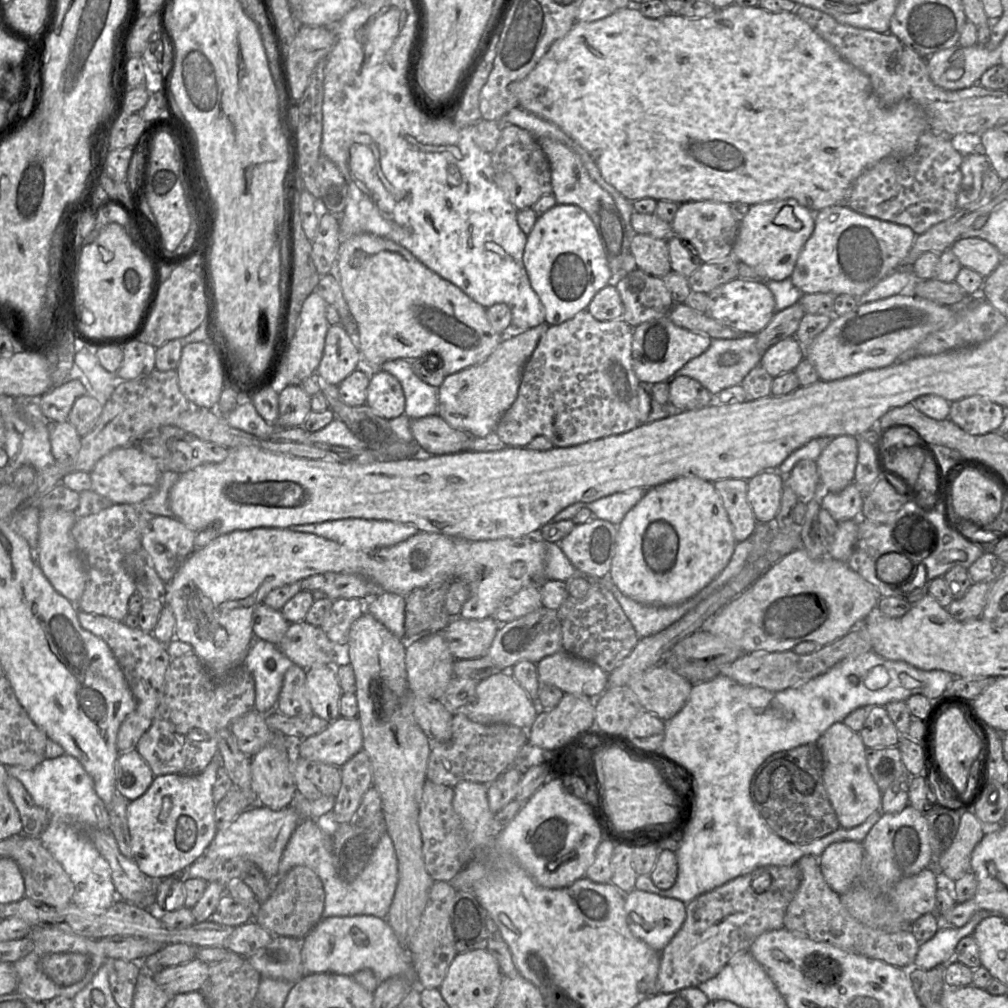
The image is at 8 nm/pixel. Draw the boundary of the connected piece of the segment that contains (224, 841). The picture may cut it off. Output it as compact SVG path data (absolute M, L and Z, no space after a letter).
M299 794L294 806L282 810L272 810L256 804L239 814L230 824L218 829L208 846L205 856L210 858L246 858L254 863L269 881L278 872L283 851L300 822L315 820L329 814L335 806L336 796L323 796L317 800L307 800Z

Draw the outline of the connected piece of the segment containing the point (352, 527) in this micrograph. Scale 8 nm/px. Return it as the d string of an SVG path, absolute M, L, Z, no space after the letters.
M362 518L294 525L283 529L315 534L356 551L393 546L420 532L413 524Z

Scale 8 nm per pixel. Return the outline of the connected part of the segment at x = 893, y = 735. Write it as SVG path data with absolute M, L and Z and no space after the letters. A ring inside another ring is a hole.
M883 706L868 710L859 735L866 748L898 747L900 741L900 734Z

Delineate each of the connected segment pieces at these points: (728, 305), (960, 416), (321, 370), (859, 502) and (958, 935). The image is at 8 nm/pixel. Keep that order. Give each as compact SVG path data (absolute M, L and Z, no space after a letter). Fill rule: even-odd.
M735 278L720 285L708 294L708 315L721 324L747 335L762 331L776 314L775 299L764 282Z
M971 396L951 402L948 419L970 435L985 435L999 428L1005 411L985 397Z
M341 324L330 326L317 369L320 379L338 386L360 367L362 367L362 356L355 338Z
M854 482L839 493L820 492L820 506L839 523L861 517L864 496Z
M981 910L962 927L941 927L930 940L919 946L914 966L922 970L946 966L954 959L959 941L972 935L982 920L996 915L992 911Z

